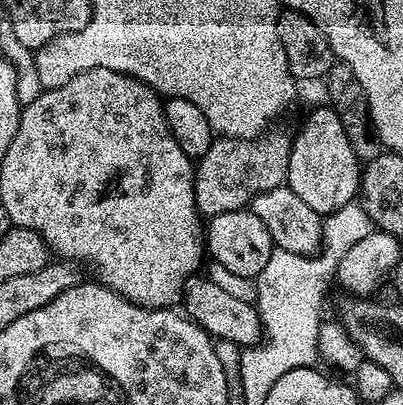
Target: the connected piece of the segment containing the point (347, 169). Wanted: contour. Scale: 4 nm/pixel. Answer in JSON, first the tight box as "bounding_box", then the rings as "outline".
{"bounding_box":[286,106,362,217],"outline":[[[331,106],[323,107],[314,109],[300,133],[295,133],[286,181],[287,188],[294,190],[294,194],[321,217],[357,199],[362,175],[361,161],[356,159],[350,138],[346,138],[346,130],[342,130],[342,122],[338,122],[338,114]]]}

